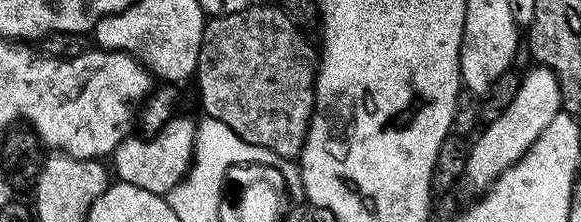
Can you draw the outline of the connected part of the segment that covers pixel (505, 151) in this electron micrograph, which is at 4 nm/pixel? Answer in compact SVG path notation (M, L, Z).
M533 66L513 92L509 105L468 147L464 177L479 188L489 187L506 170L519 160L534 144L535 139L551 124L553 118L562 115L561 87L549 68Z

